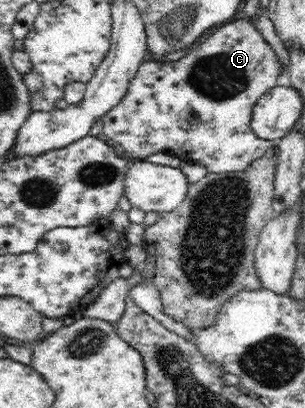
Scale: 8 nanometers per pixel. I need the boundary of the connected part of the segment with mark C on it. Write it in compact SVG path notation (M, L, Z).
M245 17L216 28L206 39L193 45L186 55L173 62L142 62L130 81L122 102L102 119L101 137L109 144L120 145L126 157L144 160L154 153L170 153L181 161L196 161L209 173L247 171L254 159L276 147L274 140L259 139L252 130L254 105L269 89L286 79L286 69L272 47Z

